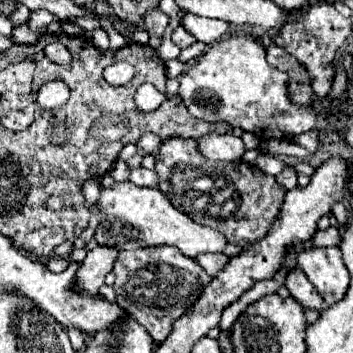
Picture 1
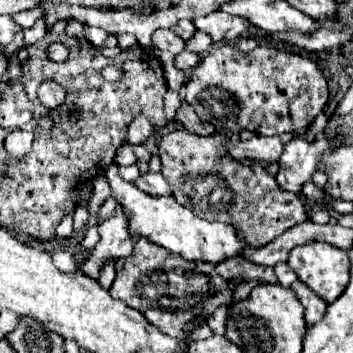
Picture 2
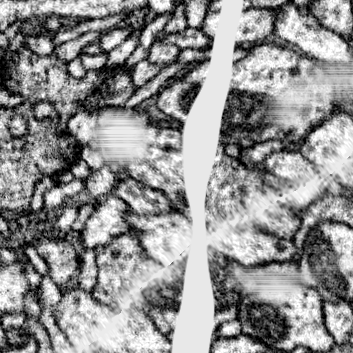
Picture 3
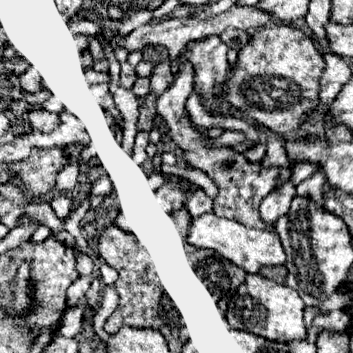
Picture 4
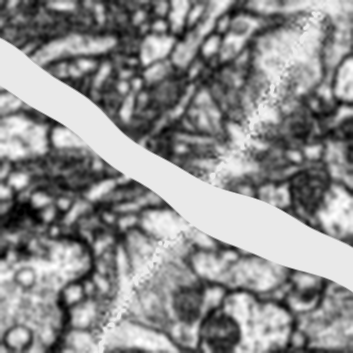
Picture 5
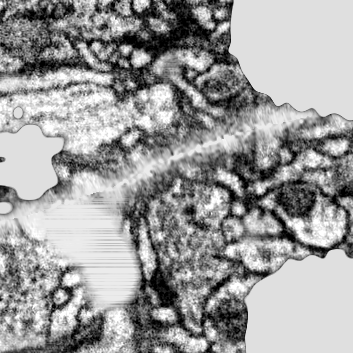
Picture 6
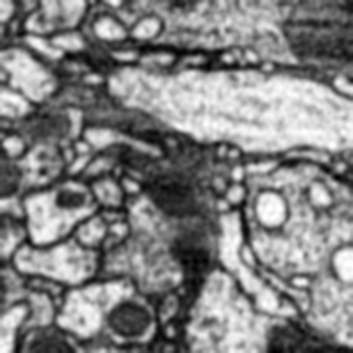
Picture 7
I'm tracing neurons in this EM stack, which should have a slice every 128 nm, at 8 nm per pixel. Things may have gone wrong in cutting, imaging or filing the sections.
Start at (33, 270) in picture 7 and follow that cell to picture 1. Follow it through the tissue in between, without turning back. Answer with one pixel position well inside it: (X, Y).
(134, 217)

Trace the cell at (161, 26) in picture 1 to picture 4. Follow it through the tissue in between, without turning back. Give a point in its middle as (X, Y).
(210, 56)

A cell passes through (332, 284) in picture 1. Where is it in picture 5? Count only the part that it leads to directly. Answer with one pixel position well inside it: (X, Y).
(329, 206)

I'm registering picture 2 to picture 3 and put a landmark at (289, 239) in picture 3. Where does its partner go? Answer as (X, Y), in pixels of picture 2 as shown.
(270, 242)

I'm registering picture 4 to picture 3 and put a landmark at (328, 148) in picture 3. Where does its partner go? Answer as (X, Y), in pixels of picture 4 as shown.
(337, 126)

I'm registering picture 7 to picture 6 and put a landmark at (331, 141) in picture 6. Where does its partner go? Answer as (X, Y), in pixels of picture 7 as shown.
(26, 144)

